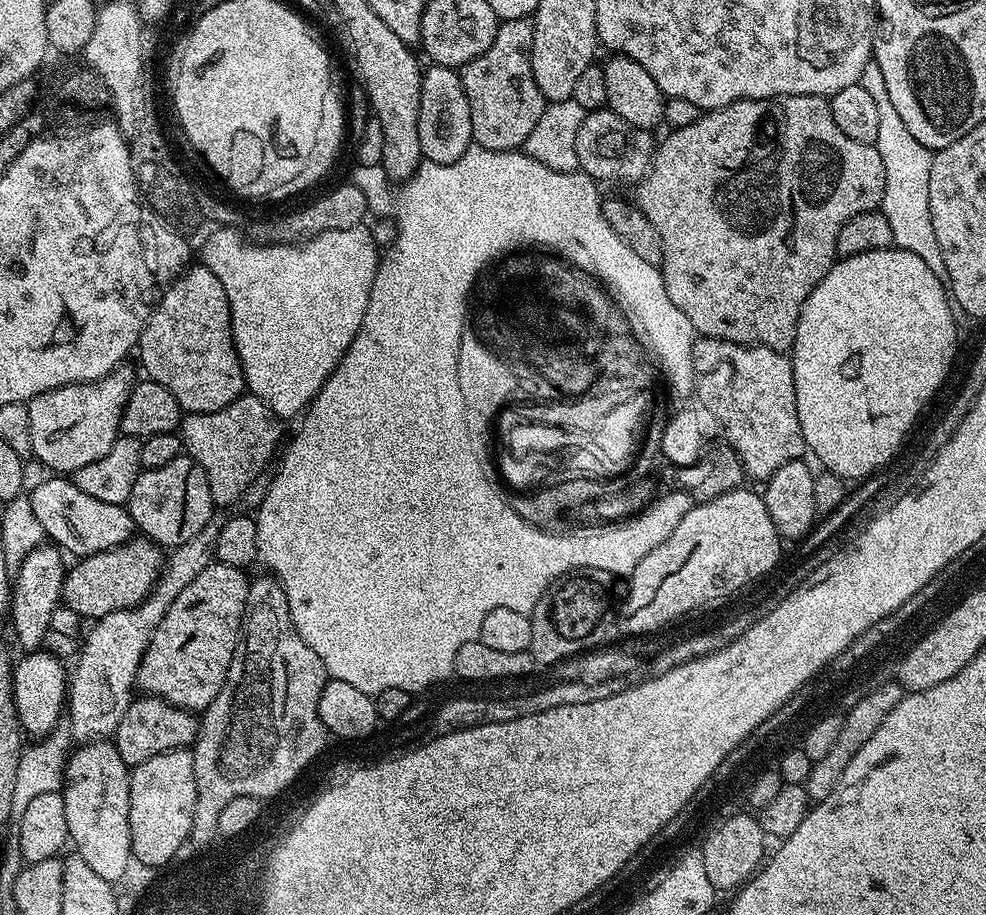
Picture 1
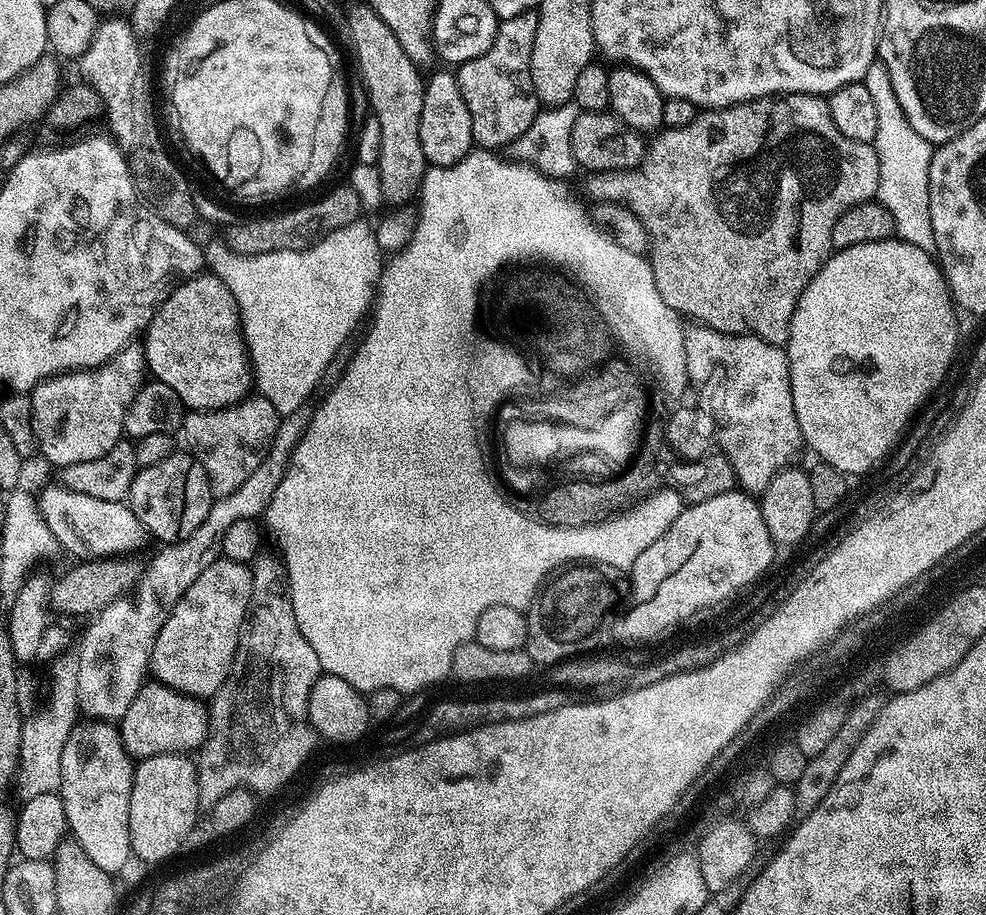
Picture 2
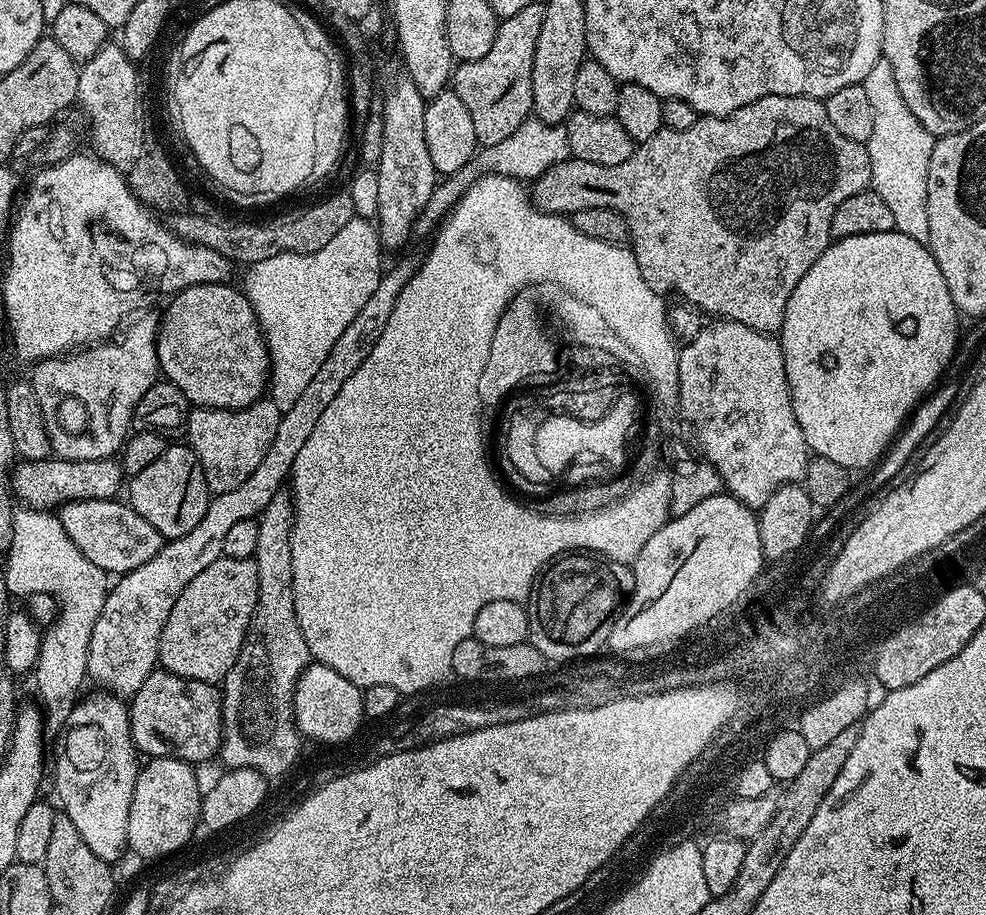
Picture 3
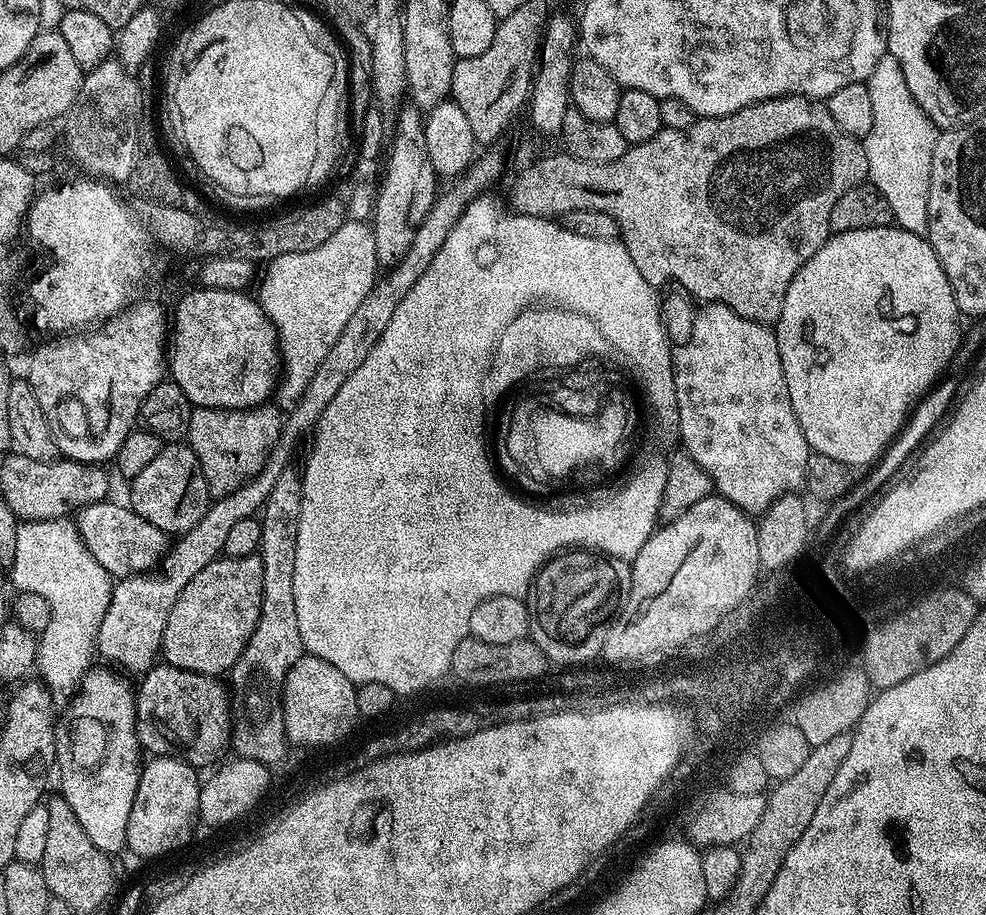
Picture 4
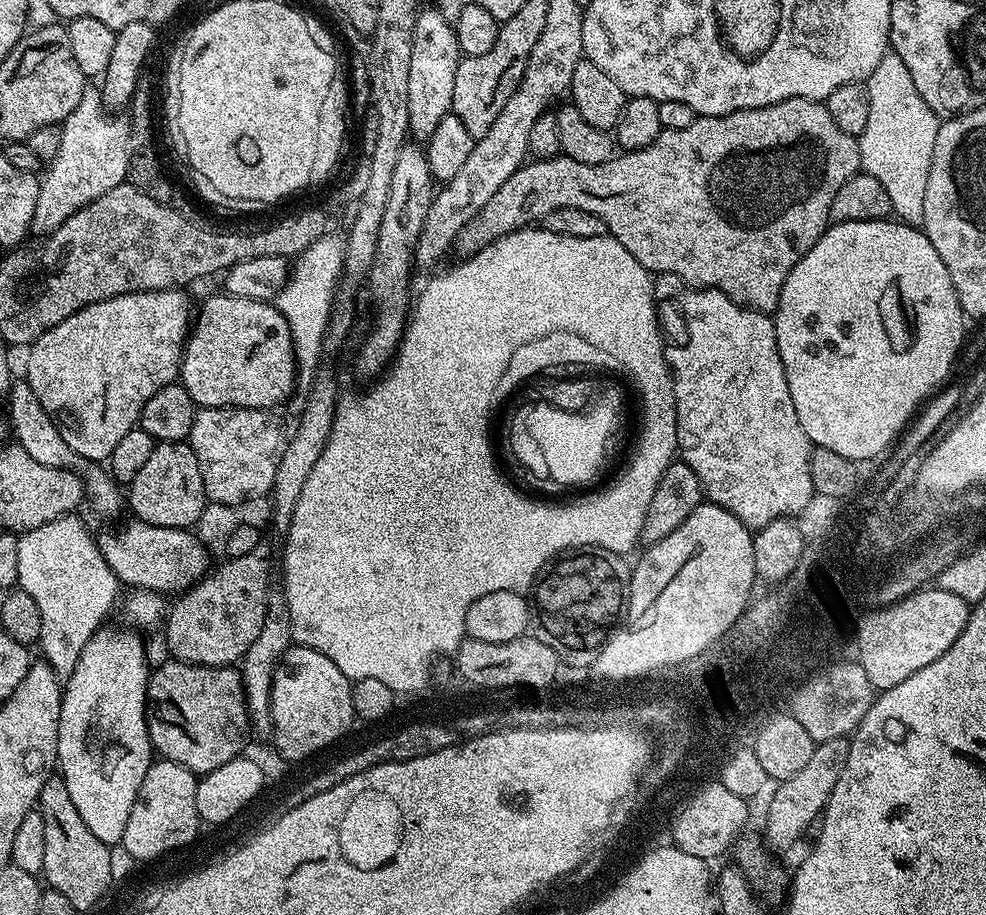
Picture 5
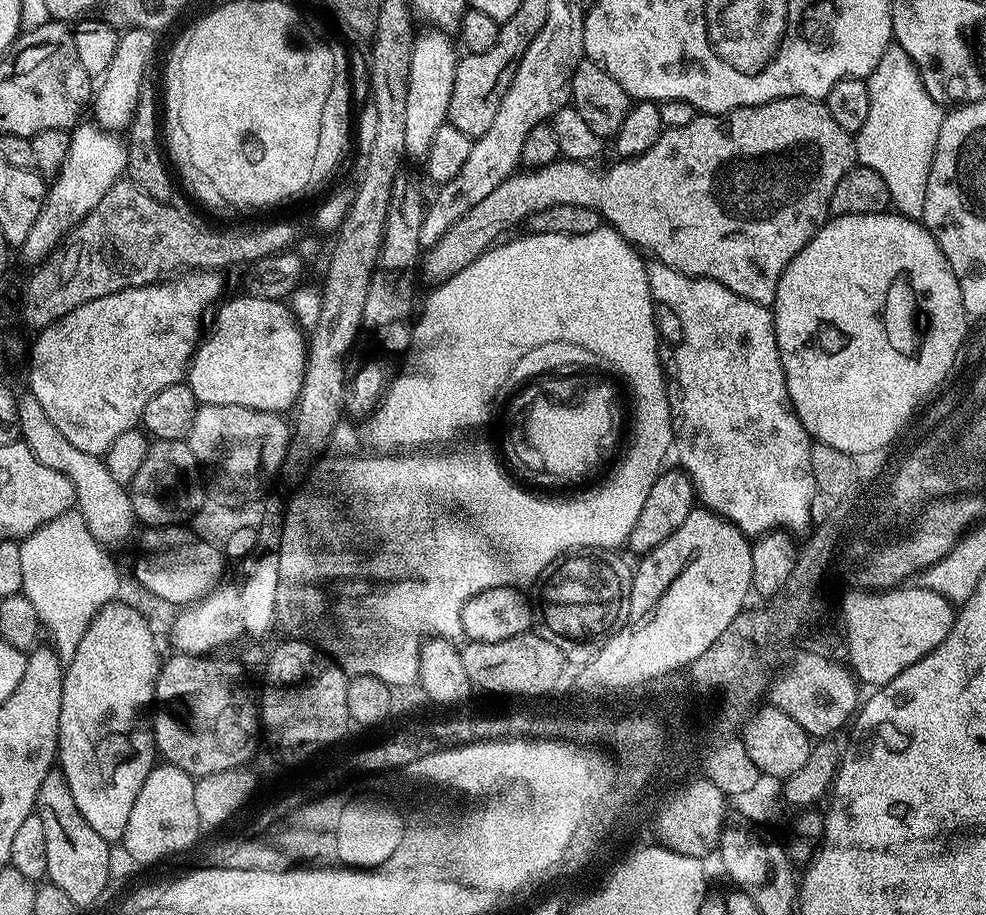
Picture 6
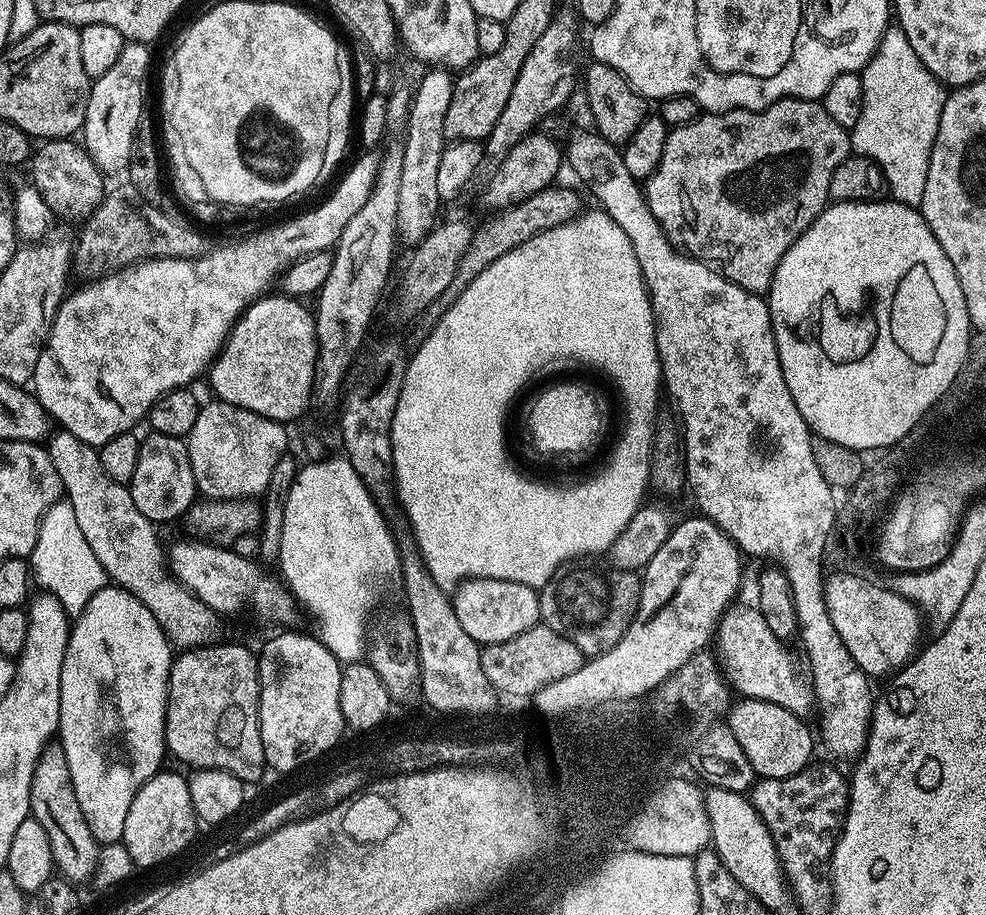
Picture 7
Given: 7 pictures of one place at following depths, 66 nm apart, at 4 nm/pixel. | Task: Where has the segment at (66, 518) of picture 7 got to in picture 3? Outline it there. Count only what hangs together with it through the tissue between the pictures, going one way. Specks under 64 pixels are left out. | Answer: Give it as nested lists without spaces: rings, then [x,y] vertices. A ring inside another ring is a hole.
[[[23,506],[17,507],[16,513],[14,514],[14,542],[10,546],[10,550],[6,553],[6,560],[8,560],[8,565],[2,569],[2,575],[5,578],[9,593],[11,593],[13,597],[17,598],[17,596],[20,596],[20,598],[27,598],[30,594],[41,592],[42,594],[50,594],[53,598],[55,598],[58,605],[58,615],[56,620],[52,623],[51,628],[47,629],[47,631],[41,635],[40,653],[38,654],[38,662],[36,663],[34,669],[34,677],[36,676],[36,688],[40,691],[41,701],[39,700],[39,703],[42,705],[47,731],[49,733],[55,732],[56,734],[63,729],[67,719],[70,718],[71,711],[74,710],[77,701],[79,701],[82,696],[80,687],[83,686],[84,680],[87,681],[89,679],[88,655],[90,654],[90,634],[94,634],[94,622],[98,622],[98,614],[102,614],[102,606],[108,597],[110,576],[109,573],[103,572],[98,566],[94,566],[94,562],[90,562],[90,558],[86,558],[86,554],[82,554],[82,550],[78,550],[78,546],[74,544],[70,538],[70,534],[66,534],[66,530],[62,526],[59,515],[53,514],[48,510],[37,510],[34,508],[25,508]]]

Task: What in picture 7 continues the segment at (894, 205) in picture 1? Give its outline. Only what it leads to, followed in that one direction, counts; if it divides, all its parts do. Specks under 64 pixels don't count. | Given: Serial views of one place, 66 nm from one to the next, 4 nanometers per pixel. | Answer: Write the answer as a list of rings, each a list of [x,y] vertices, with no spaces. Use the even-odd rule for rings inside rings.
[[[889,26],[884,31],[876,53],[870,62],[859,73],[862,82],[862,114],[858,117],[858,126],[850,130],[852,152],[858,156],[870,158],[884,175],[886,192],[891,199],[919,209],[922,193],[926,190],[926,170],[930,166],[930,154],[934,146],[934,138],[938,134],[938,122],[942,118],[942,106],[945,93],[940,81],[922,66],[922,58],[914,54],[914,46],[910,46],[910,38],[898,26]]]

